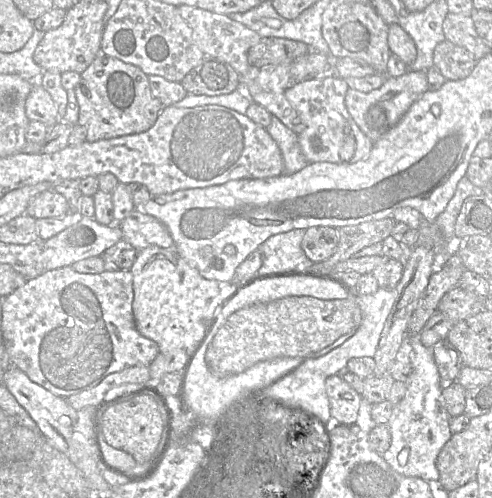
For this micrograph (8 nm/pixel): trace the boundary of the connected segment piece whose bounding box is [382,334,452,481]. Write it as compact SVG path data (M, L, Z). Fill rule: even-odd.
M419 334L407 337L406 352L403 356L410 363L412 372L405 382L404 398L393 407L388 420L391 444L382 457L391 469L403 476L416 477L424 481L438 481L436 459L452 436L449 428L450 416L442 399L442 388L446 383L440 378L431 349L422 345ZM403 449L408 449L410 454L407 463L400 465L398 454Z

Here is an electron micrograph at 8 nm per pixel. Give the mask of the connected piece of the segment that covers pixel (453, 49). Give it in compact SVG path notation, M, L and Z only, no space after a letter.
M448 40L435 47L433 67L437 68L446 80L456 81L468 77L476 63L469 51Z

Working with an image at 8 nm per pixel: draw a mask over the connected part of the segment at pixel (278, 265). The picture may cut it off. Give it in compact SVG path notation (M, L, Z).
M294 229L269 237L258 250L263 256L263 263L257 273L307 273L311 262L305 255L301 242L304 229Z

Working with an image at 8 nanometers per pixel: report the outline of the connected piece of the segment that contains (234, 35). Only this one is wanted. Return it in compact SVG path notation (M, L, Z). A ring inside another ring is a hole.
M188 5L178 6L182 18L193 30L193 40L205 56L215 57L228 63L240 76L252 74L248 62L248 51L262 38L255 31L232 20L229 16L217 14Z

